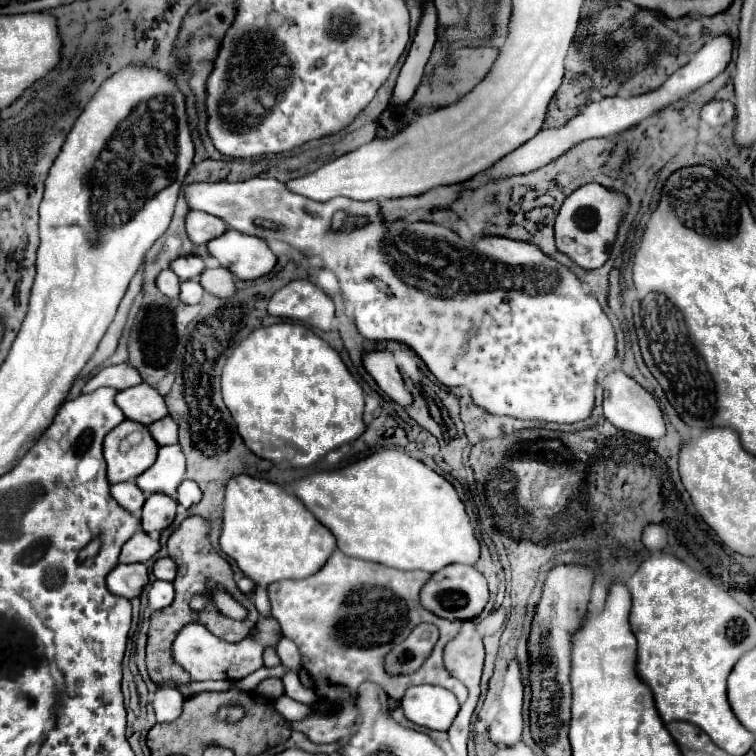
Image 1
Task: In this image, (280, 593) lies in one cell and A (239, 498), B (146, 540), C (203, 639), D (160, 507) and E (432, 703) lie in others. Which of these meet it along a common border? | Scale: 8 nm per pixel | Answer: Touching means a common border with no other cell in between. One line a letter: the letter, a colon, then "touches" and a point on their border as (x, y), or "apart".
A: touches (294, 580)
B: apart
C: touches (278, 623)
D: apart
E: touches (432, 684)

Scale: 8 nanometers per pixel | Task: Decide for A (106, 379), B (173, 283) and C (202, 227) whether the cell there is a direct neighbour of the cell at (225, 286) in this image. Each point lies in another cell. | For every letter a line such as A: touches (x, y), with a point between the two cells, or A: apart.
A: apart
B: apart
C: apart

